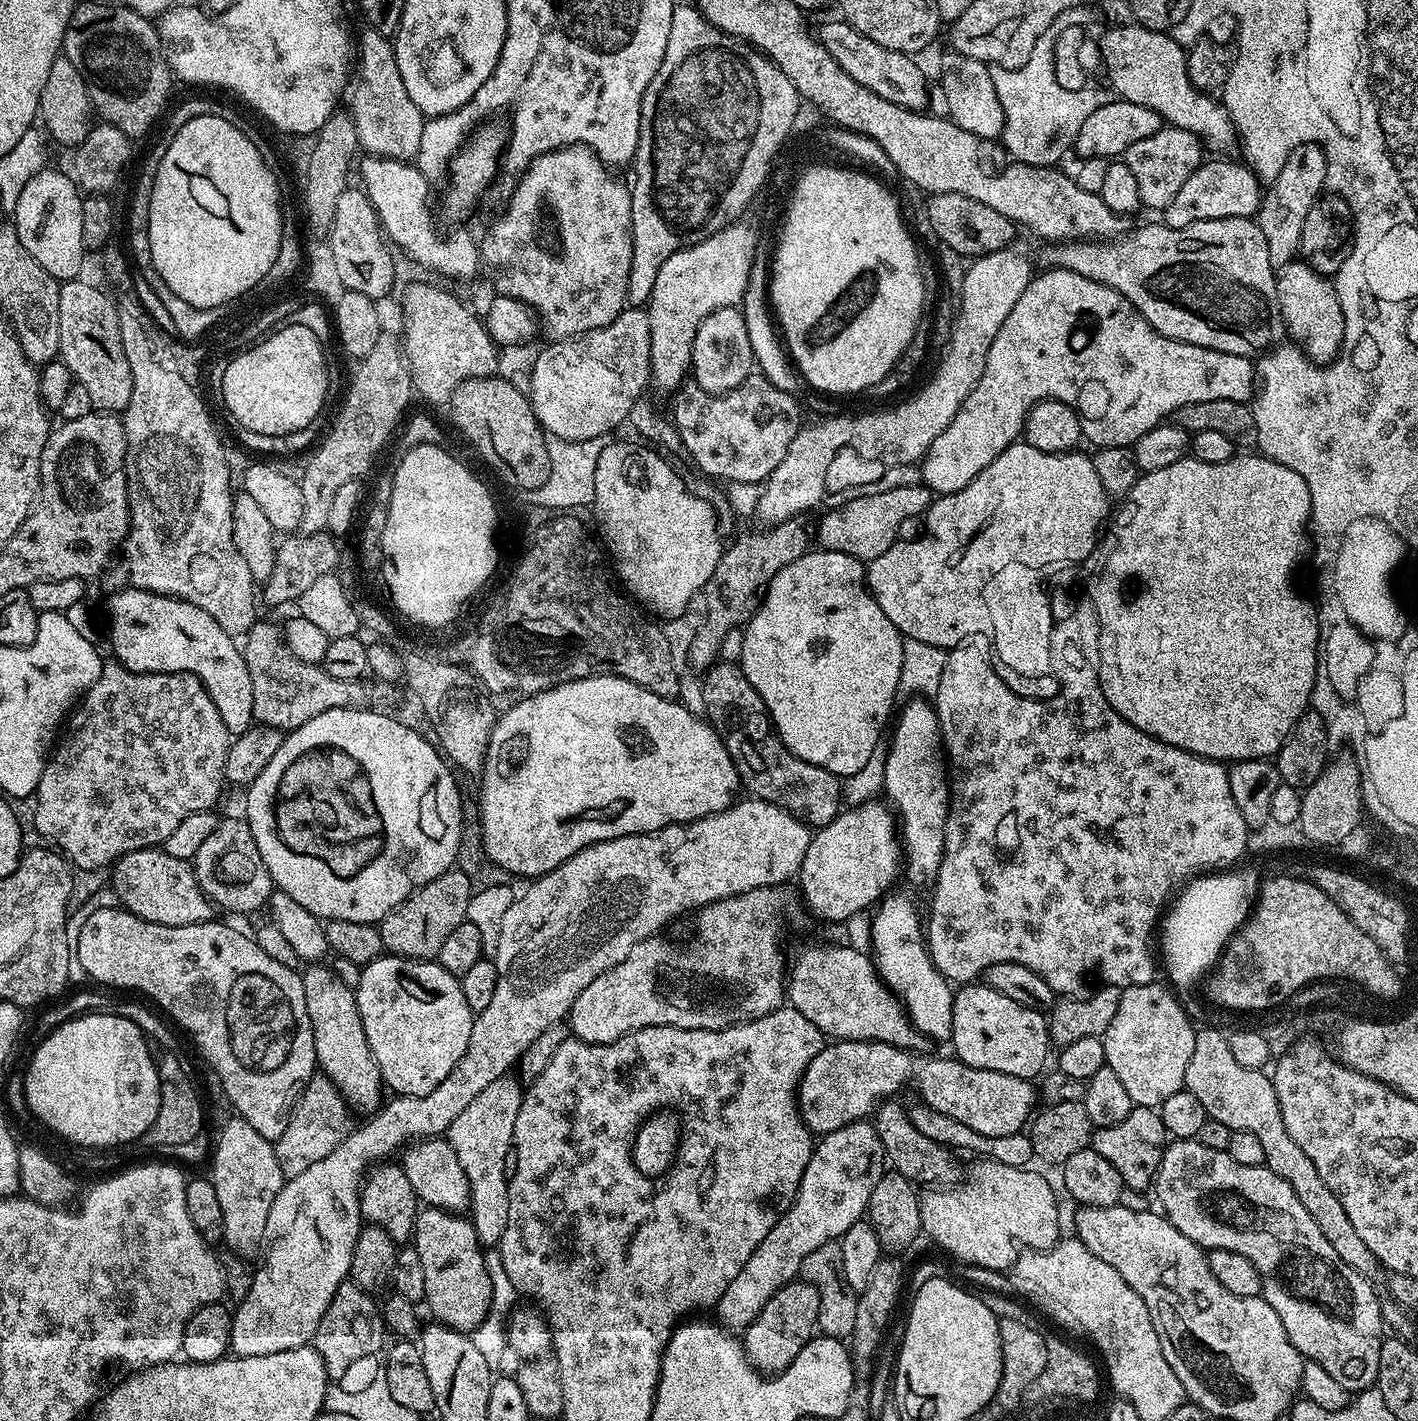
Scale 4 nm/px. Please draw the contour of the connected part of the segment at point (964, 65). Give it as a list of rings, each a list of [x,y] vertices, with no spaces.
[[[951,50],[945,53],[940,60],[944,77],[938,80],[938,87],[946,94],[947,115],[958,126],[962,126],[962,130],[970,130],[970,134],[979,140],[996,140],[1004,129],[1004,116],[998,90],[991,81],[989,65]]]

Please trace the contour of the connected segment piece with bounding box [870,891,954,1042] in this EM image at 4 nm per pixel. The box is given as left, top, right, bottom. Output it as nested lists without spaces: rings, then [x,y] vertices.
[[[895,892],[885,895],[879,901],[875,909],[876,917],[872,920],[870,952],[874,957],[876,971],[881,980],[900,997],[917,1032],[928,1038],[933,1036],[936,1040],[951,1041],[953,985],[936,969],[932,955],[928,952],[922,912],[920,916],[910,897]]]

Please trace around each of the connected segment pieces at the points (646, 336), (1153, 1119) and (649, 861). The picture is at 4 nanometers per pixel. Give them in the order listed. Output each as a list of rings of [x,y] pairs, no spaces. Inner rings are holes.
[[[625,307],[619,318],[607,324],[606,327],[593,328],[591,332],[584,332],[582,335],[574,337],[573,340],[557,340],[549,343],[547,346],[549,348],[544,348],[541,352],[537,351],[535,353],[536,361],[532,367],[532,391],[530,399],[540,427],[544,429],[549,437],[557,440],[599,440],[607,437],[606,434],[611,428],[618,427],[620,423],[623,425],[627,421],[630,414],[630,406],[634,406],[634,402],[645,395],[644,387],[646,389],[649,387],[652,374],[652,363],[650,362],[650,318],[643,307]]]
[[[1133,1106],[1130,1114],[1122,1118],[1122,1122],[1116,1123],[1115,1126],[1095,1129],[1090,1147],[1098,1154],[1102,1154],[1102,1158],[1106,1158],[1106,1162],[1110,1162],[1114,1170],[1118,1170],[1125,1189],[1132,1190],[1153,1187],[1156,1172],[1164,1157],[1164,1149],[1169,1143],[1170,1137],[1159,1111],[1155,1108]]]
[[[755,798],[747,799],[744,801],[741,799],[739,802],[733,803],[731,808],[721,812],[714,812],[712,815],[704,816],[700,820],[691,820],[688,824],[671,824],[658,829],[656,832],[646,832],[642,836],[623,836],[613,840],[603,840],[601,844],[591,844],[589,848],[583,848],[578,854],[574,854],[569,860],[562,862],[562,866],[558,866],[553,872],[548,872],[545,876],[533,879],[529,883],[532,885],[524,893],[520,892],[515,897],[513,904],[503,915],[502,930],[499,931],[498,952],[495,956],[496,969],[498,970],[498,986],[494,989],[494,998],[490,1002],[490,1006],[486,1006],[486,1010],[475,1013],[472,1029],[470,1030],[470,1042],[466,1046],[466,1054],[462,1058],[458,1058],[458,1066],[454,1066],[454,1070],[450,1070],[450,1074],[446,1074],[446,1078],[442,1078],[440,1085],[434,1090],[430,1090],[430,1094],[425,1096],[393,1095],[391,1097],[392,1101],[389,1099],[379,1112],[375,1113],[371,1118],[365,1119],[368,1121],[361,1128],[360,1125],[353,1127],[352,1133],[334,1151],[326,1154],[326,1158],[322,1158],[322,1162],[314,1162],[314,1166],[308,1167],[303,1174],[298,1174],[298,1178],[284,1181],[278,1198],[274,1198],[274,1206],[270,1206],[270,1218],[266,1218],[266,1234],[264,1235],[266,1247],[263,1249],[263,1252],[265,1251],[264,1268],[257,1267],[255,1269],[252,1285],[246,1294],[246,1298],[239,1301],[232,1312],[232,1342],[230,1348],[235,1355],[278,1354],[282,1350],[303,1348],[315,1341],[318,1322],[322,1322],[322,1314],[326,1314],[326,1306],[330,1306],[330,1298],[334,1298],[338,1286],[349,1279],[352,1271],[354,1242],[358,1238],[362,1227],[360,1186],[364,1182],[368,1169],[373,1164],[395,1157],[392,1155],[396,1151],[397,1155],[405,1145],[417,1138],[443,1137],[454,1122],[454,1118],[458,1118],[458,1114],[462,1114],[462,1110],[466,1110],[466,1106],[470,1106],[470,1102],[474,1102],[474,1098],[478,1098],[478,1094],[482,1094],[482,1090],[486,1090],[486,1086],[490,1086],[490,1082],[509,1075],[513,1071],[514,1065],[519,1061],[520,1056],[527,1050],[527,1047],[548,1026],[553,1026],[567,1017],[568,1011],[574,1006],[574,998],[578,998],[578,994],[582,994],[582,990],[586,990],[586,986],[590,986],[590,982],[594,982],[594,978],[598,978],[606,970],[618,966],[618,962],[622,962],[626,958],[626,954],[630,954],[630,950],[634,950],[634,946],[638,946],[638,942],[657,935],[661,930],[664,930],[660,928],[666,927],[675,916],[682,915],[687,908],[699,910],[705,904],[713,904],[716,900],[725,900],[728,896],[737,896],[755,888],[787,885],[789,883],[787,880],[791,876],[793,879],[799,873],[802,858],[806,858],[806,846],[810,846],[812,841],[812,832],[809,825],[803,824],[798,818],[794,818],[786,810],[782,810],[770,802]],[[560,916],[564,916],[564,968],[560,968]]]

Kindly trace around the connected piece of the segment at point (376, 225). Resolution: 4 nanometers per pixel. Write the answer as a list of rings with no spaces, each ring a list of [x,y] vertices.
[[[349,186],[342,198],[338,198],[338,206],[334,206],[334,222],[327,233],[327,240],[334,252],[333,265],[338,268],[343,287],[350,292],[366,294],[371,300],[383,301],[383,296],[391,290],[392,283],[396,280],[396,264],[392,261],[393,249],[363,187]]]

